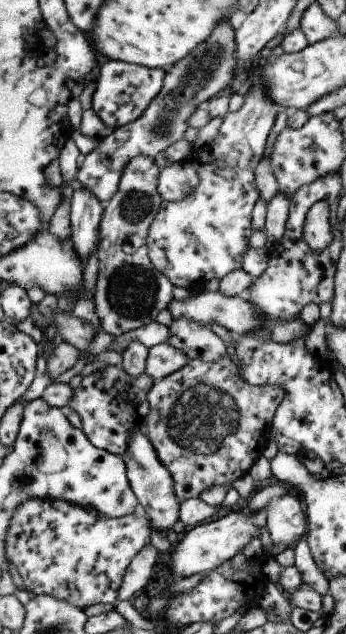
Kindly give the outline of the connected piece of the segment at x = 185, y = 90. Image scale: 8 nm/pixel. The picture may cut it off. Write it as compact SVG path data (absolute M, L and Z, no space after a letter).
M218 20L212 34L204 43L198 44L196 51L166 70L162 92L152 100L152 104L140 118L126 126L120 126L110 136L96 136L98 146L94 148L94 152L85 155L83 165L76 173L75 184L90 188L90 192L94 192L102 202L109 202L118 192L126 166L134 158L138 156L154 158L175 142L184 140L184 134L190 127L188 118L194 116L198 104L214 96L230 82L236 47L237 44L232 42L232 28L228 26L228 22Z

